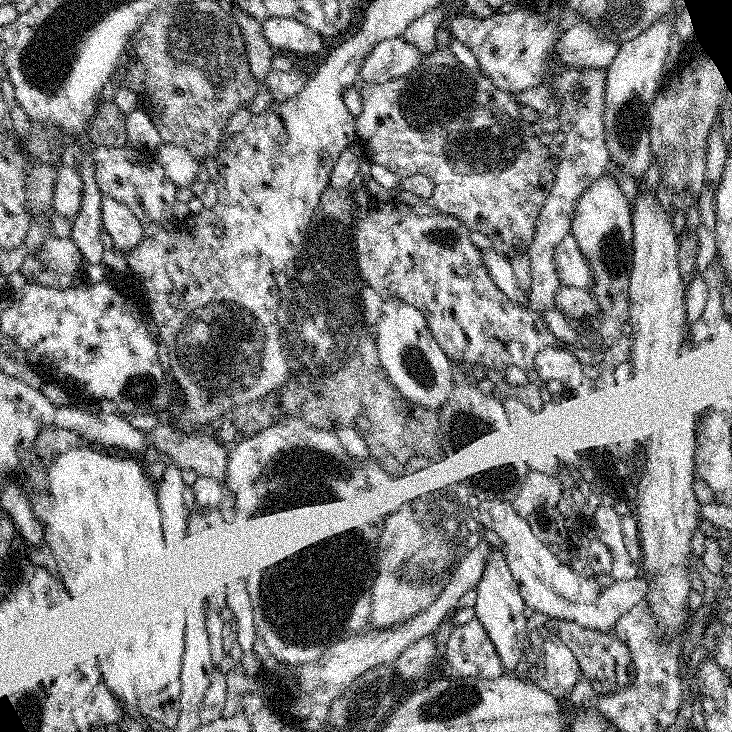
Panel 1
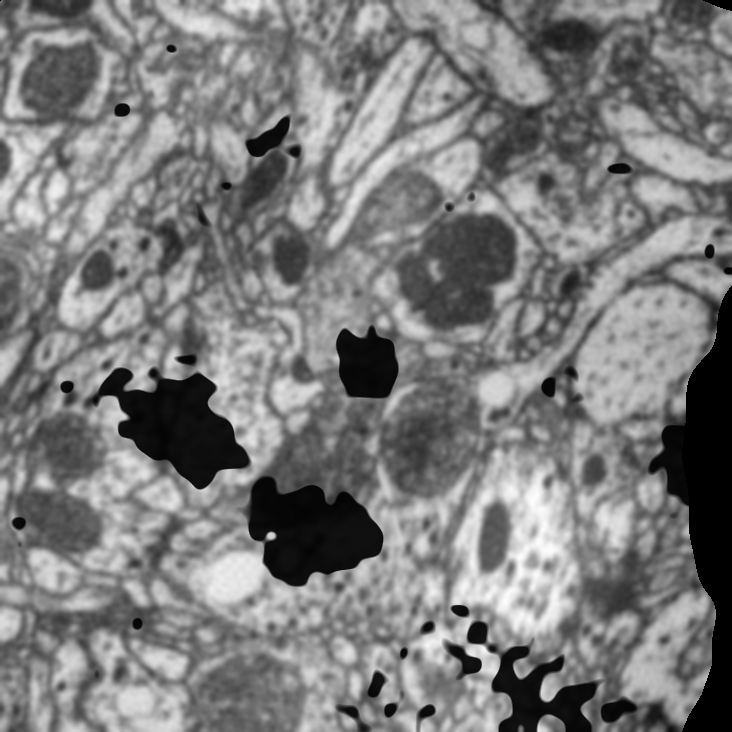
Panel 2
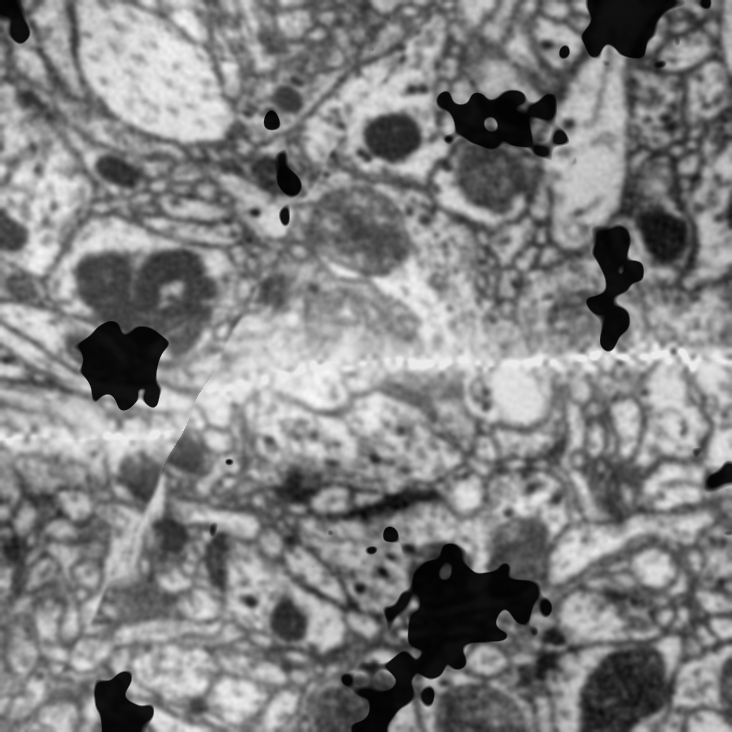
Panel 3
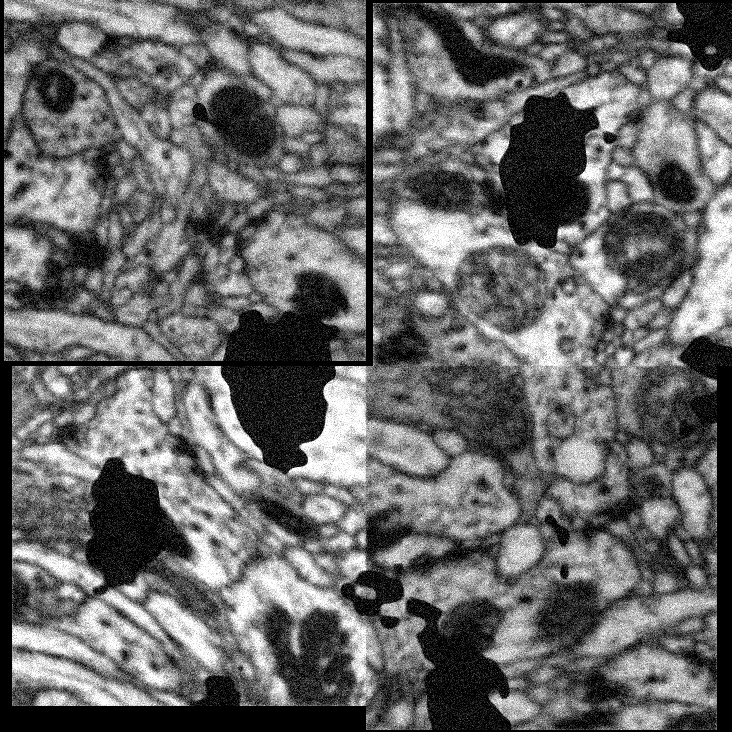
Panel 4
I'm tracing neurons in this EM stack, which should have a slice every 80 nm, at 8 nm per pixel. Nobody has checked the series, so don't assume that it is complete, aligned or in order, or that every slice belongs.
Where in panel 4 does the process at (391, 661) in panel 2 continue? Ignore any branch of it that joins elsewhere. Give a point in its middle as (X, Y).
(634, 319)

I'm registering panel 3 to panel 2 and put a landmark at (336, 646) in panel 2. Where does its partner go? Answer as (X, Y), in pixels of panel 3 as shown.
(513, 288)

